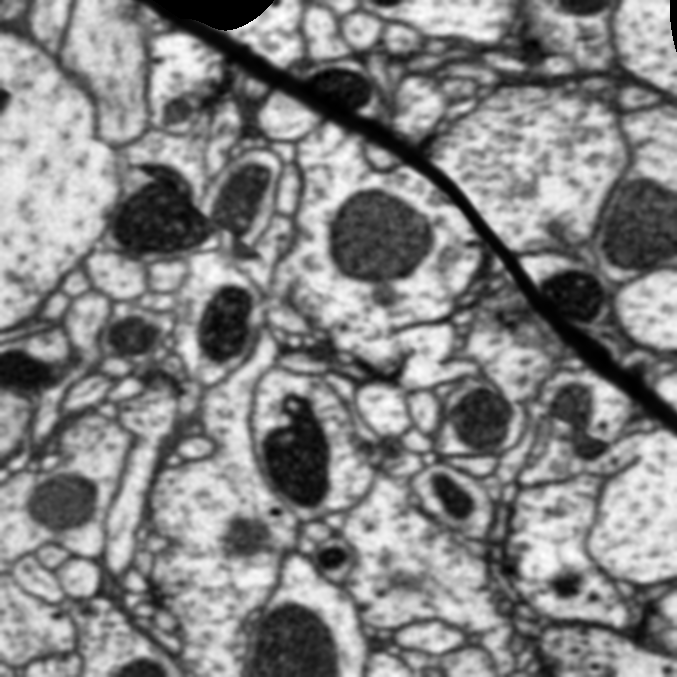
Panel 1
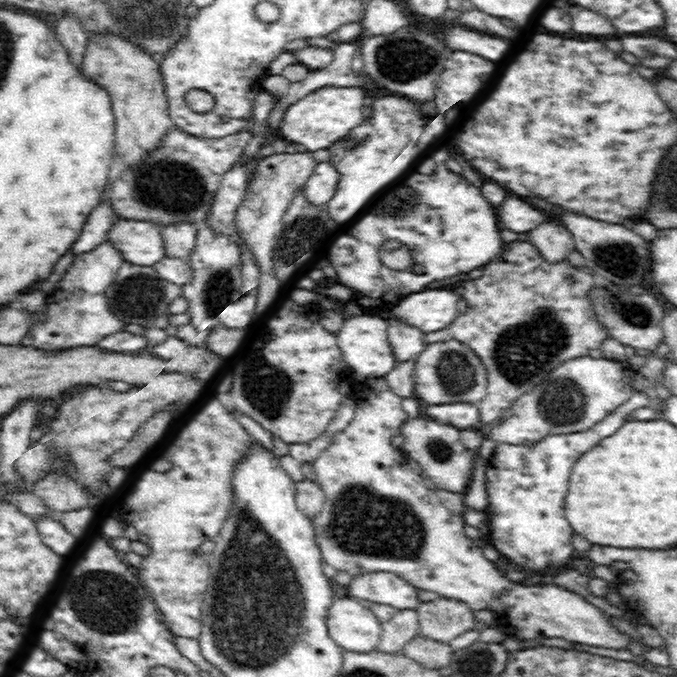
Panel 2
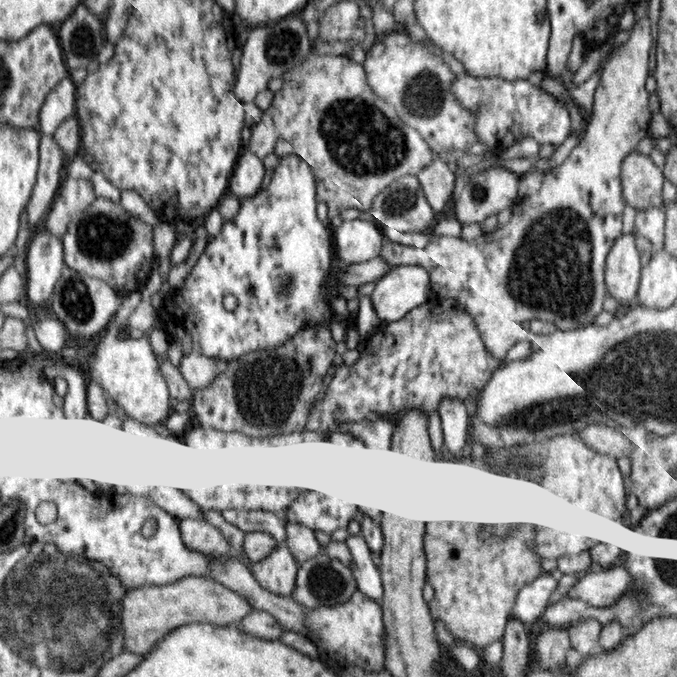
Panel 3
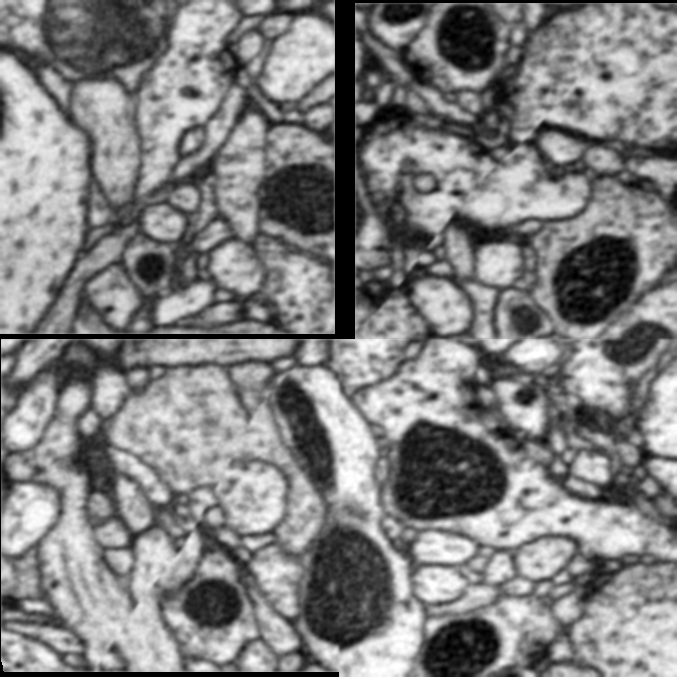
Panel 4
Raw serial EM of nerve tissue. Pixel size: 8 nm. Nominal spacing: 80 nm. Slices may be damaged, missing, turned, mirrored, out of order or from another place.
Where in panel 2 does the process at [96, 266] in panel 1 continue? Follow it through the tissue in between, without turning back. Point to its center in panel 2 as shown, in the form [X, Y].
[139, 242]

